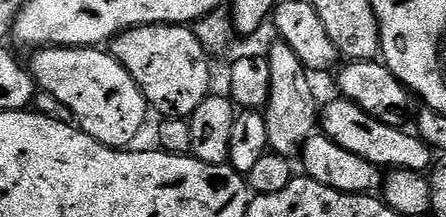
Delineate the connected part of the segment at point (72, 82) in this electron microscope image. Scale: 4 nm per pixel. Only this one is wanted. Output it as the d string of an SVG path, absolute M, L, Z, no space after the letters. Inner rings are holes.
M47 46L36 51L31 65L33 79L44 93L55 96L59 104L66 106L73 114L73 122L87 136L99 140L104 146L129 148L141 134L145 126L145 117L151 114L151 107L146 102L139 84L123 68L123 64L112 53L101 48L86 48L83 46Z

